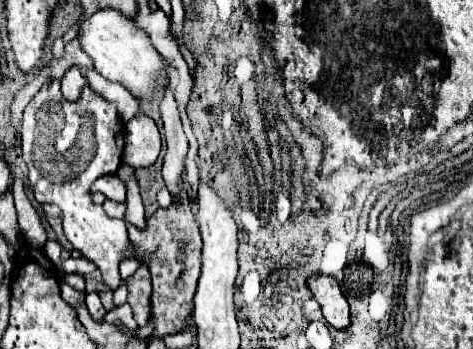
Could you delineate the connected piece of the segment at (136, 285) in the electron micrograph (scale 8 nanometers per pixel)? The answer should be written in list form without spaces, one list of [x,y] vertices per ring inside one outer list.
[[[141,266],[133,276],[127,278],[127,288],[129,288],[127,302],[133,310],[133,318],[137,320],[137,324],[147,324],[149,310],[151,310],[151,306],[149,306],[149,298],[151,298],[149,270]]]

